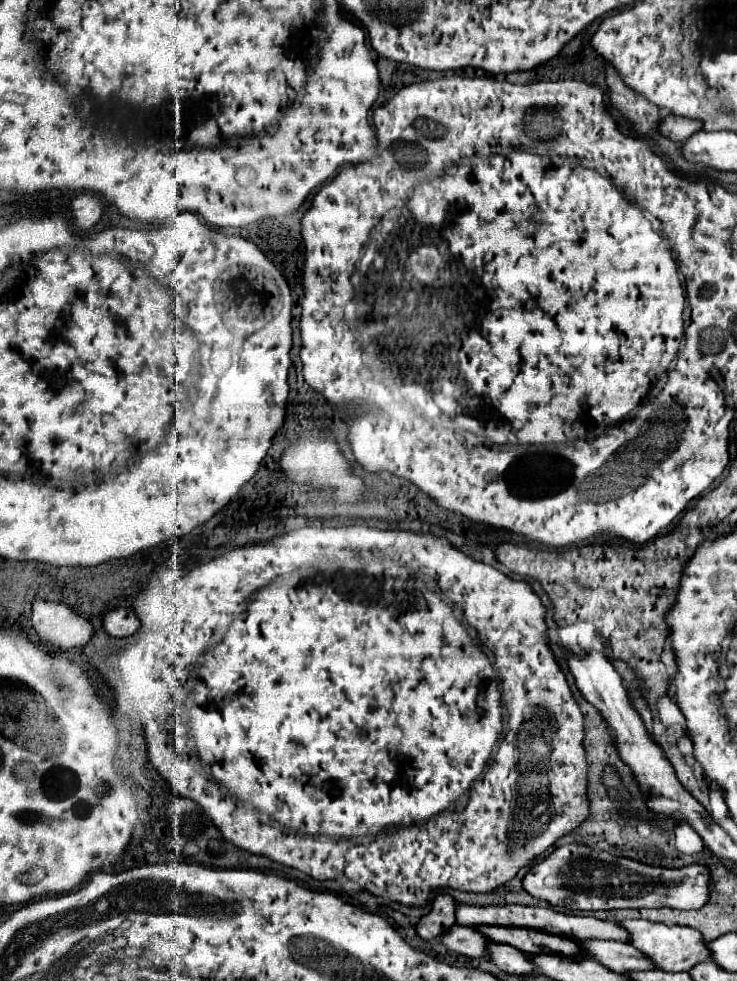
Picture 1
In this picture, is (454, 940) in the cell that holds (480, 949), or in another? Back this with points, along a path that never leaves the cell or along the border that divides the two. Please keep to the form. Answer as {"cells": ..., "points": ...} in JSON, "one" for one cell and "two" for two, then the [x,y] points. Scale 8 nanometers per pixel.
{"cells":"one","points":[[458,948]]}

